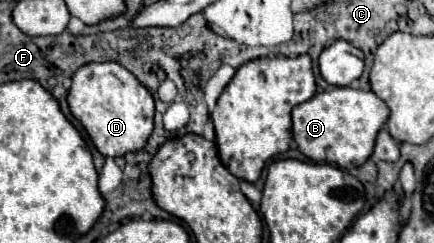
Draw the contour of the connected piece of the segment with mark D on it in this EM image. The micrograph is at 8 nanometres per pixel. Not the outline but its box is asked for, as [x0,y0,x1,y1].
[68,61,154,157]

